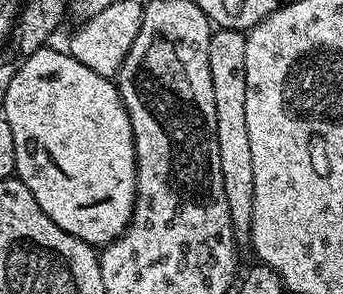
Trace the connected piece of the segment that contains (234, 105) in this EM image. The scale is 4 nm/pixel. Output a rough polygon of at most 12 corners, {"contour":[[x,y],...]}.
{"contour":[[216,29],[209,76],[235,241],[253,224],[242,30]]}

